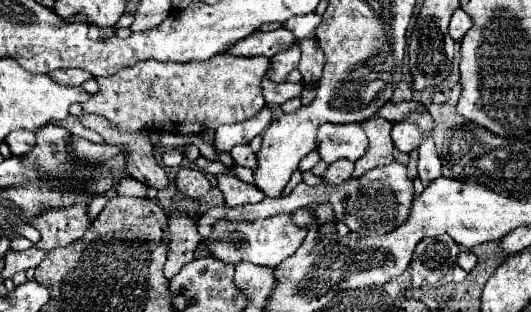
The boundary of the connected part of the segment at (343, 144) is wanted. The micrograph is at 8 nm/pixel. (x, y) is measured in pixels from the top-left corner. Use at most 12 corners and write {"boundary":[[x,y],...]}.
{"boundary":[[321,124],[317,152],[327,164],[369,150],[361,124]]}

